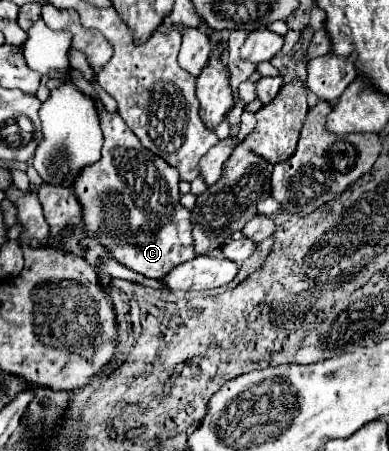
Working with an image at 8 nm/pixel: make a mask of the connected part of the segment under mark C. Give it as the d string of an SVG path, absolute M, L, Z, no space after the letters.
M102 109L100 125L104 131L102 159L96 165L86 167L72 187L76 191L76 199L84 207L86 233L88 233L92 245L96 245L100 251L106 249L106 253L112 259L116 259L118 263L126 265L128 269L132 269L144 277L160 281L176 265L196 257L190 211L180 203L178 169L168 165L162 157L156 157L152 151L144 149L140 145L138 137L128 129L128 125L122 121L122 117L118 113L112 115Z

